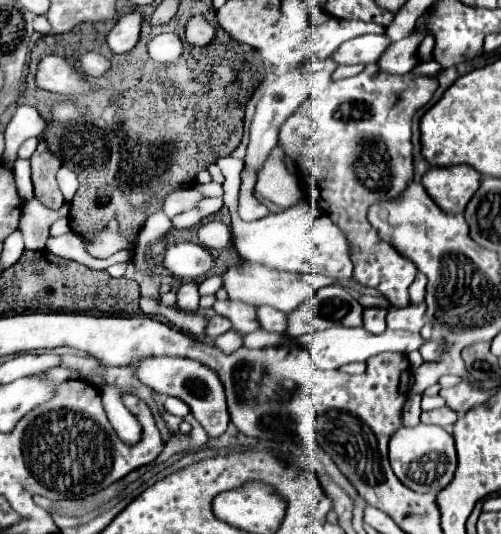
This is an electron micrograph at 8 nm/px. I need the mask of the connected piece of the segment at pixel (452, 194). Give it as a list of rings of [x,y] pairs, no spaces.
[[[452,165],[452,167],[432,167],[422,185],[434,203],[446,213],[462,213],[480,187],[482,175],[470,165]]]

